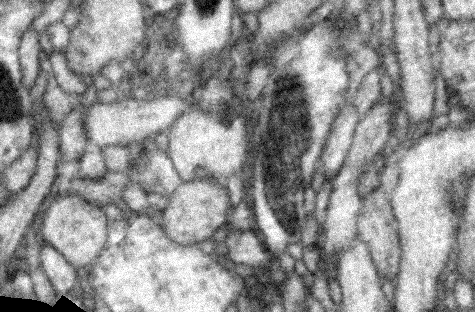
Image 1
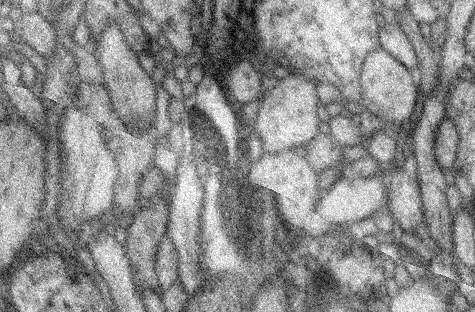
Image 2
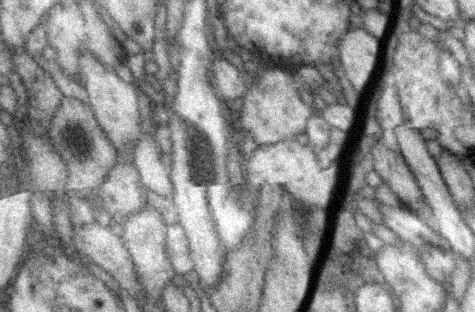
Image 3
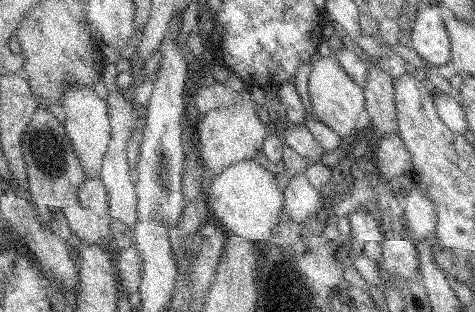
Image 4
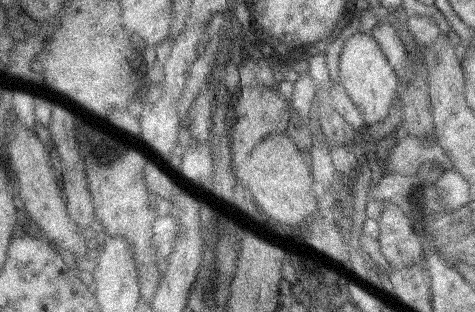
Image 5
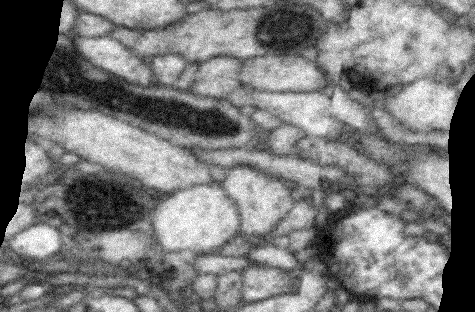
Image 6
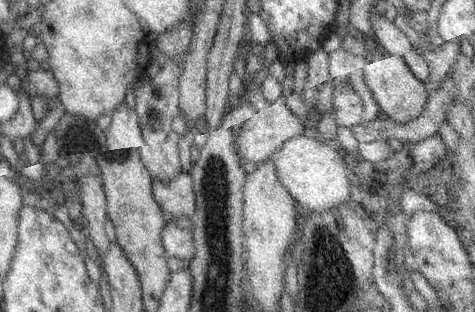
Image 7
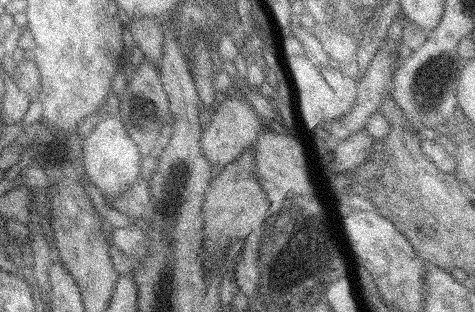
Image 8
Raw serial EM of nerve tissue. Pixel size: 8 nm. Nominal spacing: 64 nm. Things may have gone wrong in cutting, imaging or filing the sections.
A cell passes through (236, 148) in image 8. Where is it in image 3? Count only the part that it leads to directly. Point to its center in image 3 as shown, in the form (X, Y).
(275, 112)

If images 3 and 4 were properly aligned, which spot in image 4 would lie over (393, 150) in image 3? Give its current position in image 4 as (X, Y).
(365, 196)

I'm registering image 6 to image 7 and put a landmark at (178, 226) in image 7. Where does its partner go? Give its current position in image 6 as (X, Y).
(181, 77)

